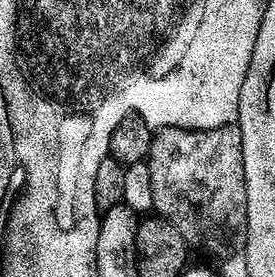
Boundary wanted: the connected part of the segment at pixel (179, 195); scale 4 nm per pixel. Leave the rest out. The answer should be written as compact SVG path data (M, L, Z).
M237 124L224 125L214 129L165 129L158 132L151 143L151 151L147 158L151 171L151 195L156 216L164 217L179 231L186 246L206 249L209 253L218 253L218 258L224 259L231 253L240 253L247 243L247 183L243 171L243 139L241 129Z

